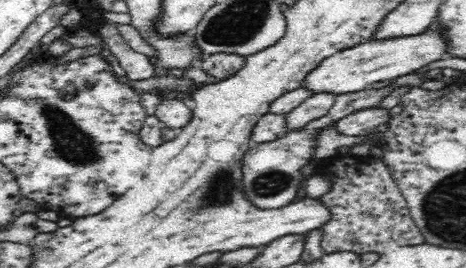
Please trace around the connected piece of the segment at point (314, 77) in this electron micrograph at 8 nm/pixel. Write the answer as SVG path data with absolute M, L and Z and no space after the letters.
M432 25L424 33L417 36L404 36L389 40L372 40L344 51L336 52L327 59L318 63L304 78L302 87L318 94L329 92L333 95L358 92L368 88L370 84L382 81L392 81L399 77L415 72L422 66L435 60L444 59L446 56L446 42L440 34L442 30L438 25Z

